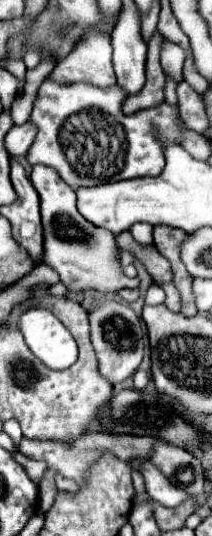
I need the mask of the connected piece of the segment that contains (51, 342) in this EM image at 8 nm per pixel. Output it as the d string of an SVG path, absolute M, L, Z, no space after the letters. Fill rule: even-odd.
M47 309L21 315L19 329L29 349L51 369L67 369L77 361L77 343L67 327Z

